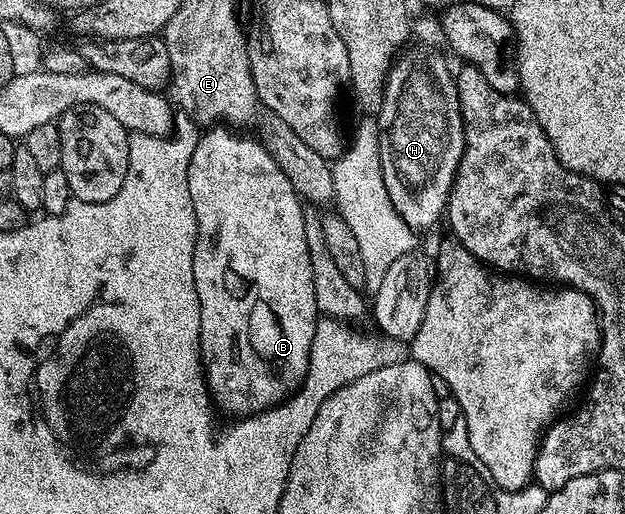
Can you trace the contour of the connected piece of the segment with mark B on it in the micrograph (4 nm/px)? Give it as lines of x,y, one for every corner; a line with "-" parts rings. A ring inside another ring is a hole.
210,127
199,136
196,151
188,163
188,195
192,195
192,211
196,211
196,243
192,255
192,279
196,283
196,299
200,303
200,337
198,350
202,352
202,370
206,372
206,385
210,389
210,399
219,410
234,413
235,416
249,416
270,409
285,400
302,384
310,366
312,339
320,320
316,307
316,291
312,291
312,262
308,260
308,239
304,239
304,217
302,201
292,187
288,175
276,167
276,159
268,155
262,142
250,137
237,137
230,127

